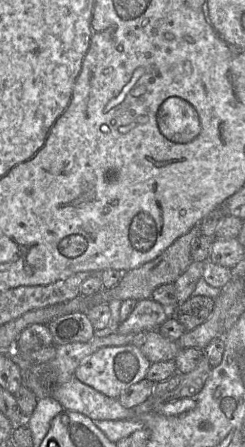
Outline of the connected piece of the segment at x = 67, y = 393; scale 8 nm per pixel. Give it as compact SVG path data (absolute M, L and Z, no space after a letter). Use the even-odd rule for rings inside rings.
M72 377L66 383L56 387L51 397L58 401L64 410L79 412L93 421L100 420L128 420L137 419L139 413L134 408L123 407L117 398L108 397L94 388L82 383L76 377Z

